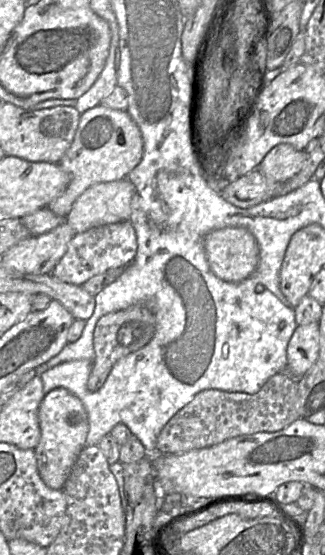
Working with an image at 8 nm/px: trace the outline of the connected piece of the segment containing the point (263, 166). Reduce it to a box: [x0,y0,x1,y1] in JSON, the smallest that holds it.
[257,143,308,183]

